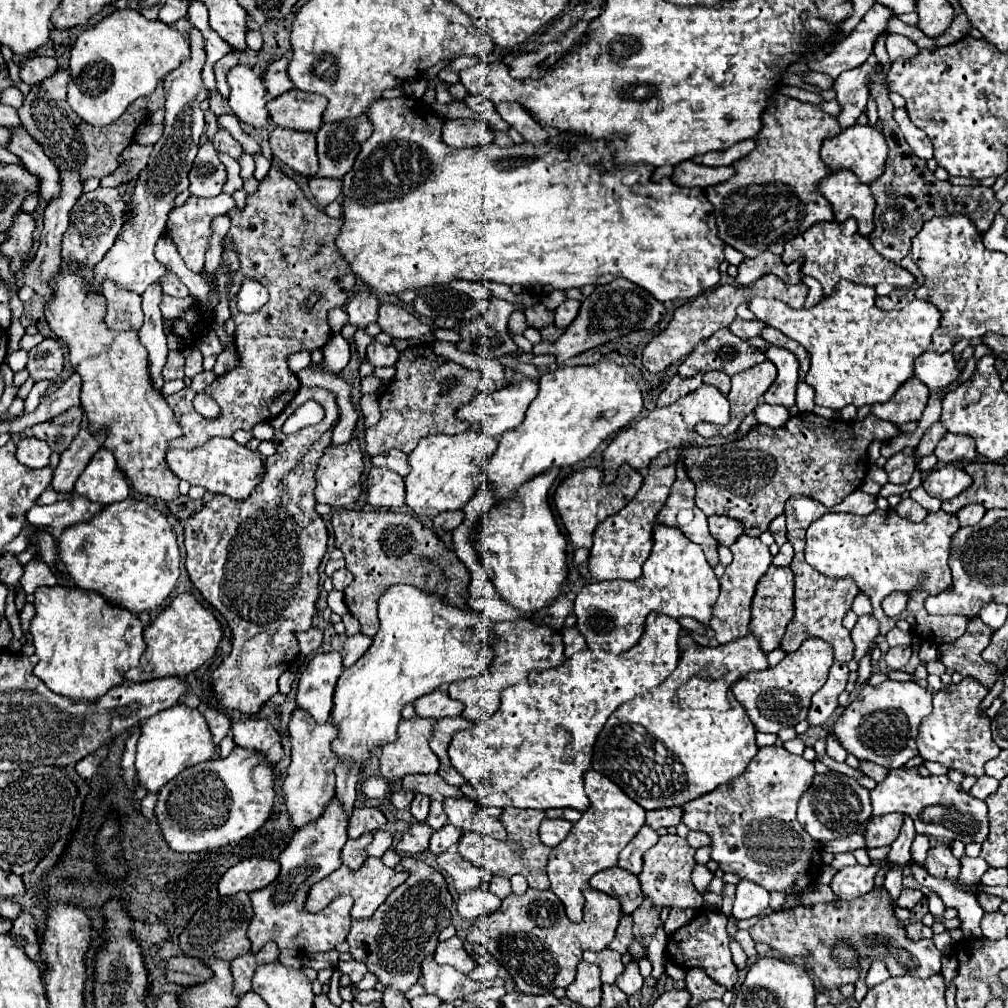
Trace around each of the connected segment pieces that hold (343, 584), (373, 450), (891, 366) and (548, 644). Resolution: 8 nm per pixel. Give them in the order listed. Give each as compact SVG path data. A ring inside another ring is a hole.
M341 568L337 572L333 572L333 588L335 590L345 590L353 580L353 574L347 568Z
M415 344L411 350L399 354L395 364L395 378L387 384L379 396L381 420L371 432L365 432L365 450L375 456L389 448L409 454L423 436L429 434L461 434L469 430L465 422L455 418L455 410L465 402L471 402L477 394L497 390L497 384L479 370L463 368L447 358L437 356L431 344Z
M839 280L833 294L825 296L813 308L795 310L791 306L785 306L781 300L769 298L751 298L747 304L759 320L781 330L809 352L811 368L805 382L815 390L815 404L833 410L841 410L847 404L855 404L859 408L863 404L887 402L897 392L897 388L913 376L913 360L927 350L931 344L931 334L937 330L941 320L939 310L925 300L911 300L903 310L883 312L875 306L875 290L871 286L853 284L849 280Z
M523 618L513 620L513 622L497 622L497 624L487 622L487 626L491 630L491 644L493 644L493 652L495 652L493 662L481 674L449 684L449 696L459 700L465 706L463 718L469 722L481 722L481 720L489 718L493 712L497 712L499 710L499 692L503 688L521 682L521 678L525 678L533 670L539 670L539 666L541 666L541 670L549 670L549 668L555 668L565 662L561 634L547 626L537 626L531 620L523 620Z

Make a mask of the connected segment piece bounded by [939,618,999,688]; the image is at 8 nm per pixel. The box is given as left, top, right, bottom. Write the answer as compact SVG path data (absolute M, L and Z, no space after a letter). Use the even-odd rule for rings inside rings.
M973 618L969 620L967 630L961 638L943 646L943 650L939 652L939 660L947 668L957 670L961 676L973 676L983 686L991 688L999 678L999 672L993 664L987 664L981 658L981 652L983 648L987 648L991 634L993 630L989 630L989 626L981 622L981 618Z

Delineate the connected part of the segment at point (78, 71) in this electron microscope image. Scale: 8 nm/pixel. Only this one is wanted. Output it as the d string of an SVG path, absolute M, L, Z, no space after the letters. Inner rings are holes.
M131 8L115 10L93 28L81 32L73 44L67 102L91 126L109 126L137 98L149 96L189 56L189 40L177 28L161 20L147 20Z

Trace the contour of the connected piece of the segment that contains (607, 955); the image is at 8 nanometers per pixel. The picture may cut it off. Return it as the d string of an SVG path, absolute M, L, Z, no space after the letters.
M601 950L601 952L585 952L583 954L585 962L597 964L601 968L601 980L605 984L615 984L617 978L621 976L621 972L625 970L623 962L621 962L621 954L615 950Z

